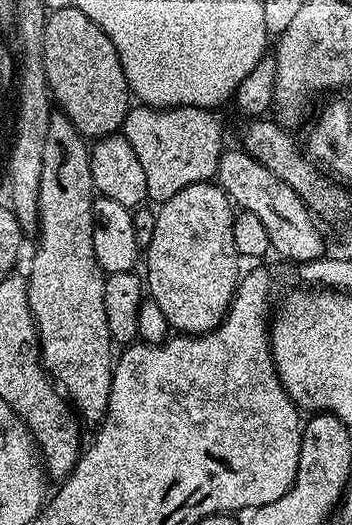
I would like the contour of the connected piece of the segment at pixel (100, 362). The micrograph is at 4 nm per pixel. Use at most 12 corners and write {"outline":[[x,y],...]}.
{"outline":[[50,112],[27,299],[46,370],[82,418],[115,352],[93,242],[93,158]]}

